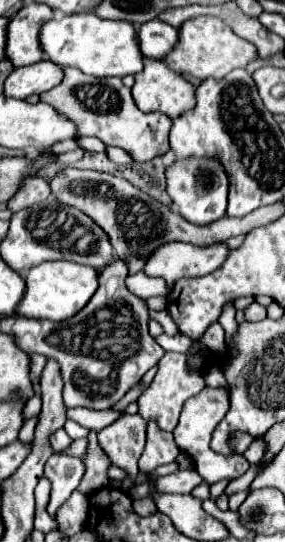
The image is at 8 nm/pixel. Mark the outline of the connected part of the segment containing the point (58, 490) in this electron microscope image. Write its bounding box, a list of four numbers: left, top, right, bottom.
[45,454,85,518]

